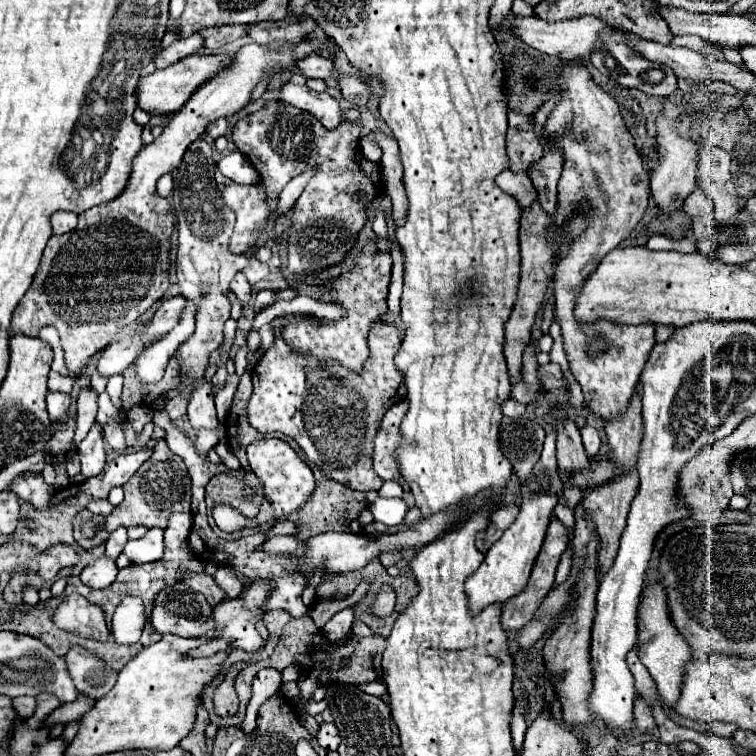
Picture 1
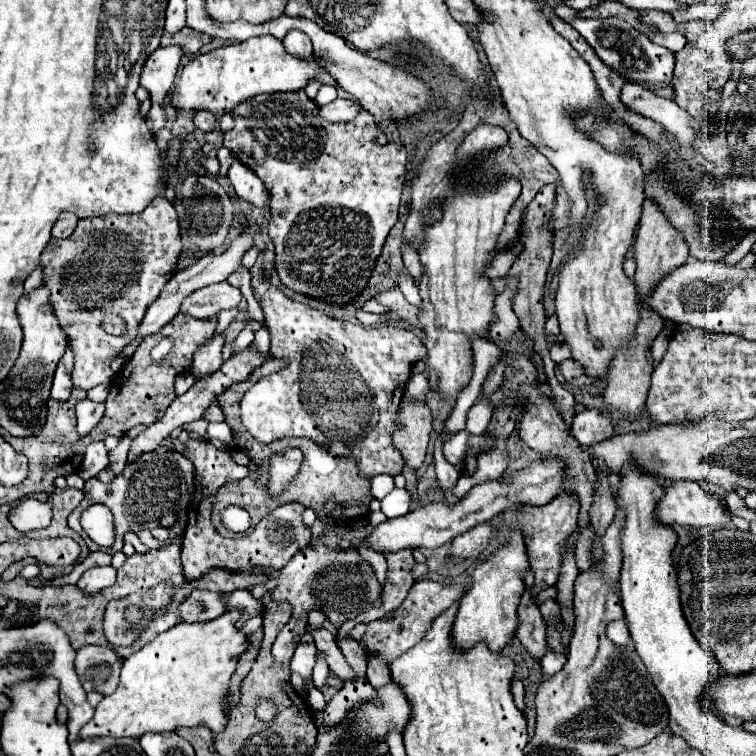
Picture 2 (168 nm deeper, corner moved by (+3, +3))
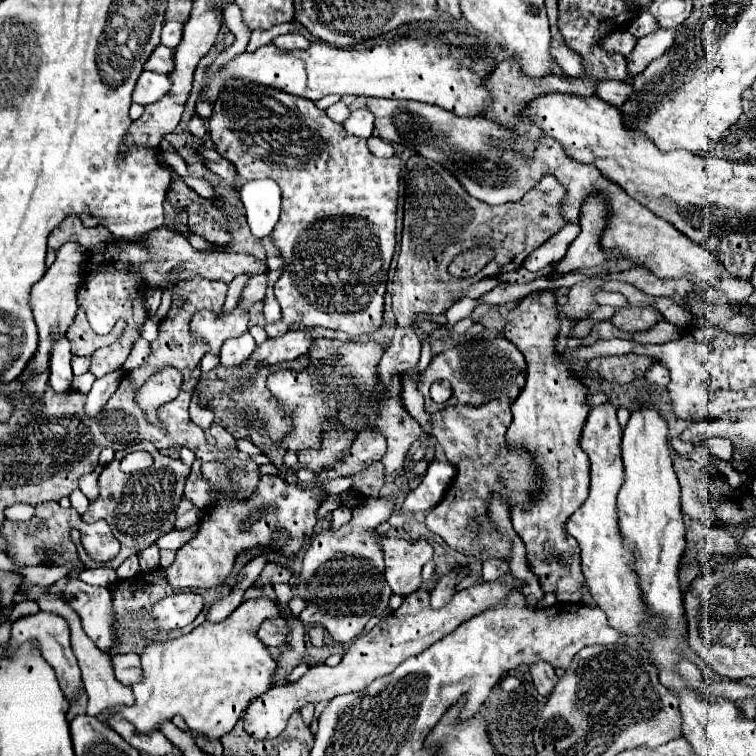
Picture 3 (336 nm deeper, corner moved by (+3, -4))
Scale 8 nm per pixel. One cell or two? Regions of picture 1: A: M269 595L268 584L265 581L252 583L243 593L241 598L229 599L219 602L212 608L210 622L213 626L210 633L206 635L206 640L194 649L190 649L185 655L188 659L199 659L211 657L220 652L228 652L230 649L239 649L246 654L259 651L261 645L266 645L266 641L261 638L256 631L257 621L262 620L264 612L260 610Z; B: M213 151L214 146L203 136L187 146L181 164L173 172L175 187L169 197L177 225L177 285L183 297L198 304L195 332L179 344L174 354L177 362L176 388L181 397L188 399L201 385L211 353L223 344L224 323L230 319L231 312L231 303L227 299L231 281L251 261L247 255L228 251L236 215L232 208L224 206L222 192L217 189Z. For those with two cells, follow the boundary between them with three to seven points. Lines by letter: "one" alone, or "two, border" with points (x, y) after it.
A: one
B: one

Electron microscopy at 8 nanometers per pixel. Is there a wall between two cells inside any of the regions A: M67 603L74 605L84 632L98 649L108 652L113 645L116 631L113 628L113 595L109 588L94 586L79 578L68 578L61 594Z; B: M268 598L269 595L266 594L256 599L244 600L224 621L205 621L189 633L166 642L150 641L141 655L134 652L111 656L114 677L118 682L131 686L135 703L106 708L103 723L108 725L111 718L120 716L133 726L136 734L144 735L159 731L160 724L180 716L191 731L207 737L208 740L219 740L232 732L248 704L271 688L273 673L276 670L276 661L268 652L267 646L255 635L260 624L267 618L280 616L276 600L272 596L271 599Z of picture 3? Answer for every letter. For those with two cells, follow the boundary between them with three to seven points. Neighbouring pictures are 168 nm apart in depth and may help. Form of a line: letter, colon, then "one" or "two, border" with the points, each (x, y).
A: one
B: two, border (139, 655), (140, 678), (130, 685)

